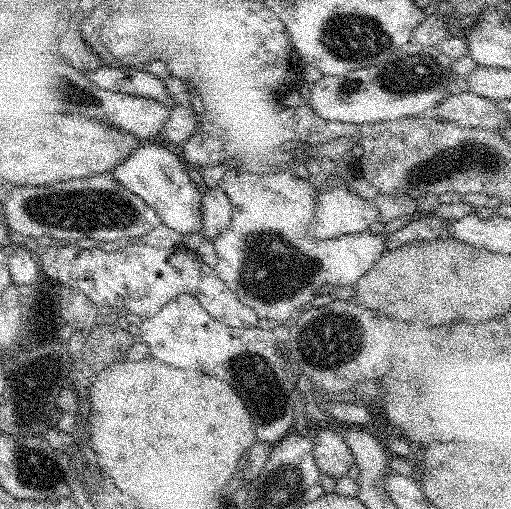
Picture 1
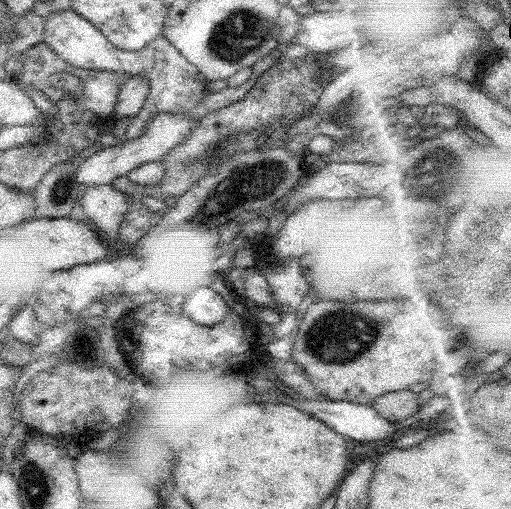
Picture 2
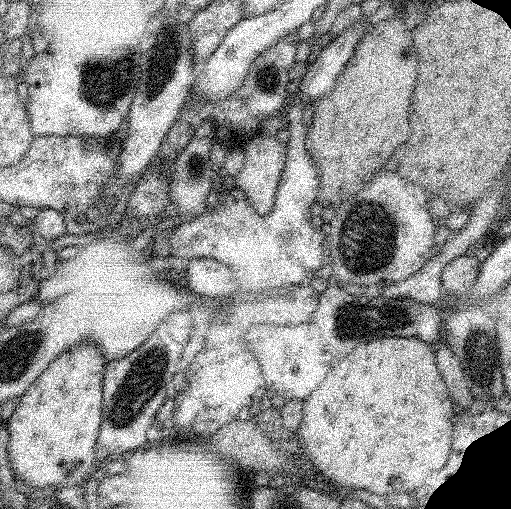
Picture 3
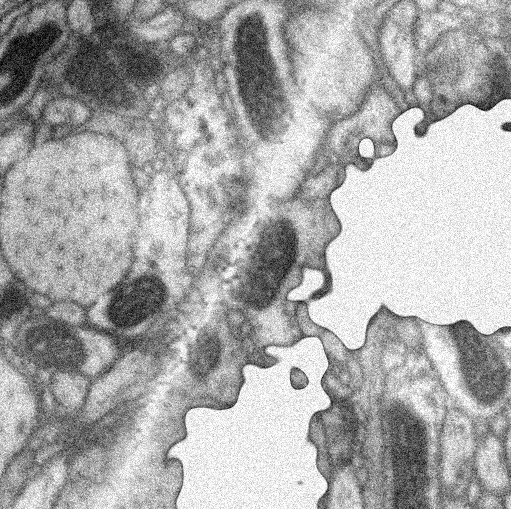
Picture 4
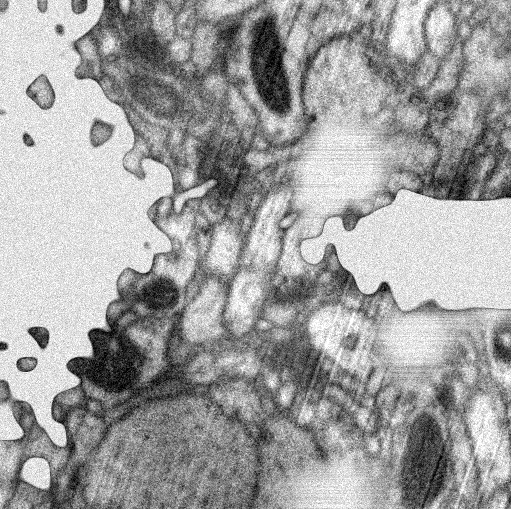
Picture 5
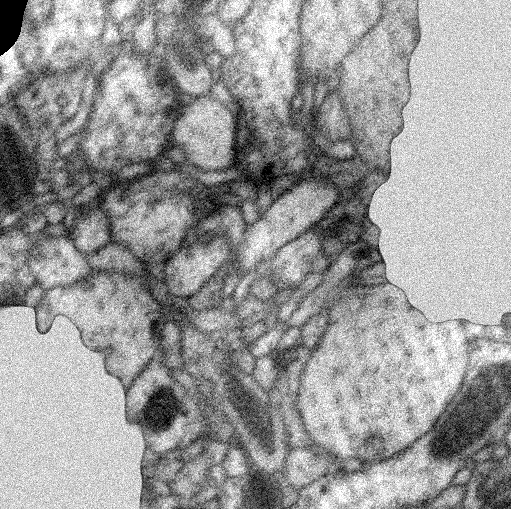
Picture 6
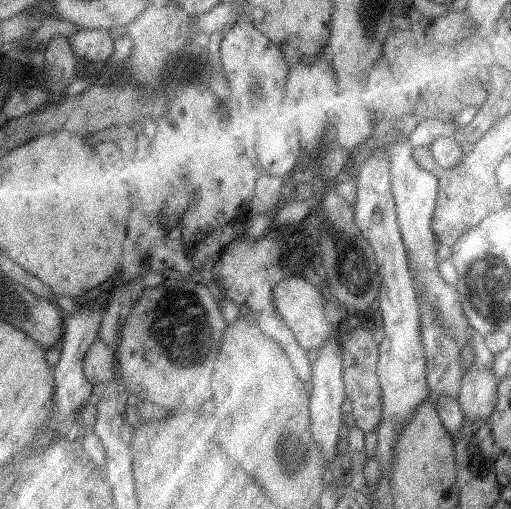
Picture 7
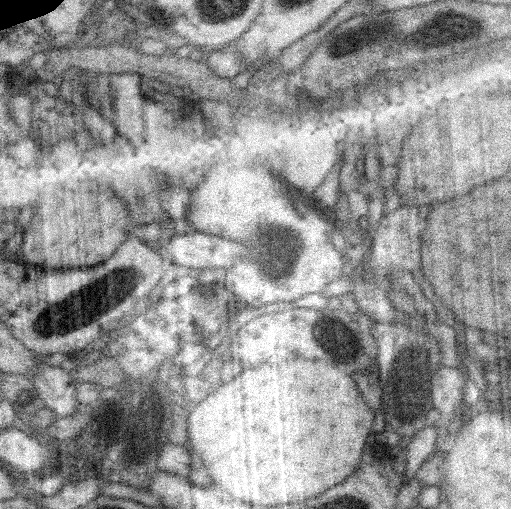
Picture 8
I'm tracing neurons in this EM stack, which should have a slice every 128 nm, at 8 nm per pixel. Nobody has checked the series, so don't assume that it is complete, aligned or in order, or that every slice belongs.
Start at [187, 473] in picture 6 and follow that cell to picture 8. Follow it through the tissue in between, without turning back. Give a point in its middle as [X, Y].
[106, 372]

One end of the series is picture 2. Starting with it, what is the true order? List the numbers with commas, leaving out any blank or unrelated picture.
2, 7, 3, 1, 4, 8, 5, 6

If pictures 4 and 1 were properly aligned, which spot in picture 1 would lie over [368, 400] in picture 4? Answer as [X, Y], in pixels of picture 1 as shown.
[430, 185]

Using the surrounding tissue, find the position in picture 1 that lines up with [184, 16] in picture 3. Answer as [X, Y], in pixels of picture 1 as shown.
[436, 83]

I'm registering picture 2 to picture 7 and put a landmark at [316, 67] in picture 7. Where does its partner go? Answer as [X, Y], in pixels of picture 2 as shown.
[59, 239]

